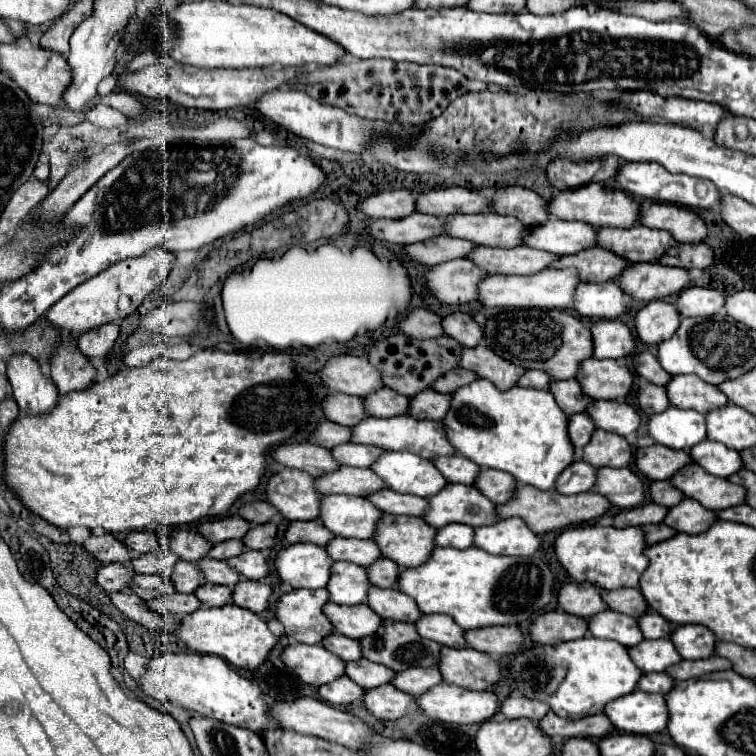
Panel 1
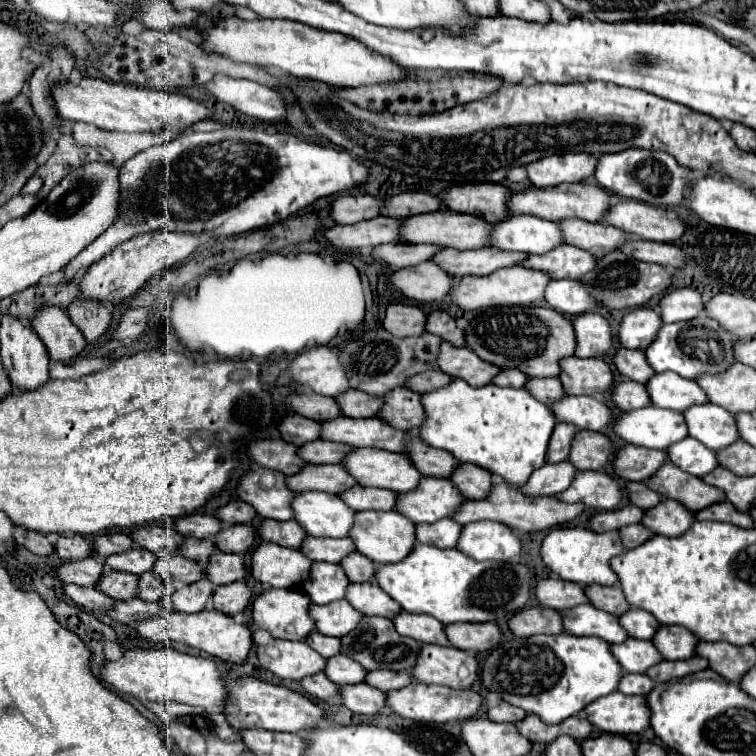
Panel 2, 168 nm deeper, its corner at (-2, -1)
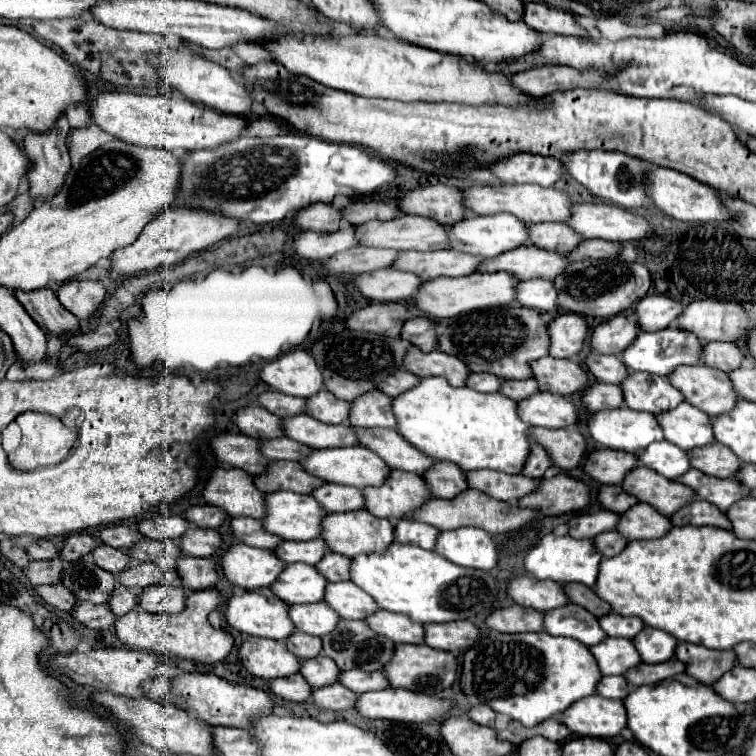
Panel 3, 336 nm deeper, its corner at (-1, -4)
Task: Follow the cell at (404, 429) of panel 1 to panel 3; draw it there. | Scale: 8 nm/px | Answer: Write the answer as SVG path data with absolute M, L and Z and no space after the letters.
M306 414L282 418L280 424L286 438L302 442L304 446L310 446L310 448L338 448L338 446L358 444L354 440L352 428L344 424L338 424L338 426L324 424Z

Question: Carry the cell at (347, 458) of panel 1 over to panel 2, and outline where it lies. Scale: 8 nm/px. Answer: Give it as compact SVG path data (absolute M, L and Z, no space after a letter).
M321 439L299 447L299 453L303 455L303 459L307 459L307 463L313 463L313 465L317 465L317 463L343 463L351 451L353 451L351 445L321 441Z

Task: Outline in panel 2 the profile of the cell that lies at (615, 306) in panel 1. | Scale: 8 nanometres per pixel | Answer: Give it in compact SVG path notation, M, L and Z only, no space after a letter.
M559 279L559 281L553 281L551 285L547 285L545 301L553 309L557 309L569 317L583 315L601 305L599 299L593 297L583 283L573 281L573 279Z

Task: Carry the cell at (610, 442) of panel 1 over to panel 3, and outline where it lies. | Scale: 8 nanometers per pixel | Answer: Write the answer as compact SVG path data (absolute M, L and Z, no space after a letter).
M536 428L530 430L530 438L534 444L540 444L548 452L552 464L562 470L578 466L586 456L584 436L576 428L562 428L562 430Z

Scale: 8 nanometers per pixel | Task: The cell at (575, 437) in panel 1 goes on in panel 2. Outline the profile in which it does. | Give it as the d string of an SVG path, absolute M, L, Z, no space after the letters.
M557 423L553 435L551 435L551 447L549 447L549 459L547 463L559 463L567 461L571 453L571 441L575 437L575 431L579 431L573 423Z

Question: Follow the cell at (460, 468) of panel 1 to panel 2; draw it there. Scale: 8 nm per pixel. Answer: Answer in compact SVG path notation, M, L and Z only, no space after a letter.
M411 439L411 451L407 451L411 459L415 459L415 465L419 471L423 471L425 477L451 477L453 467L459 463L451 453L443 449L435 449L427 445L421 439Z

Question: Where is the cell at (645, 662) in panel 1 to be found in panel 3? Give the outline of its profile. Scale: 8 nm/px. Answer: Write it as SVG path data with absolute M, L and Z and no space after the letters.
M604 638L596 646L590 646L590 652L594 654L602 676L624 674L642 662L628 638Z

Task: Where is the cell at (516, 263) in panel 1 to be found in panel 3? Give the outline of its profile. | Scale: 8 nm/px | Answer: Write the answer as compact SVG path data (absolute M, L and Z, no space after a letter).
M436 250L436 252L400 252L394 260L396 270L412 272L420 280L434 280L438 276L466 276L476 272L484 258L458 254L456 250Z

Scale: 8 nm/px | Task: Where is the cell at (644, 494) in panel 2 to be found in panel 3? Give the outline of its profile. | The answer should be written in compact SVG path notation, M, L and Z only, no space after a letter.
M600 486L598 488L598 502L604 510L622 514L630 506L636 504L636 498L630 498L620 486Z

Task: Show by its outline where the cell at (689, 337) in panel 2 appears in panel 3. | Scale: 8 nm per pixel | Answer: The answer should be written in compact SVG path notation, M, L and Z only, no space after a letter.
M666 328L666 330L658 330L658 332L640 332L638 338L622 352L620 360L630 372L640 370L640 372L656 374L656 376L666 376L676 366L700 364L698 362L698 350L700 348L702 348L702 340L694 338L694 334L686 334L684 330Z

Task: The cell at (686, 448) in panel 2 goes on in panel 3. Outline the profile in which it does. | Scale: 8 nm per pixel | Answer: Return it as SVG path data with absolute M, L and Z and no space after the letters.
M666 440L652 442L646 450L636 450L634 456L640 466L654 470L668 480L678 478L680 474L684 474L690 468L686 452Z

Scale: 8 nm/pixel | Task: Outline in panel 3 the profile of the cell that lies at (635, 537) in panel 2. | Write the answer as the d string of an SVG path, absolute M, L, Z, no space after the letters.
M616 530L602 532L602 534L598 534L598 536L594 538L594 546L596 546L596 550L598 550L604 558L612 558L612 556L620 554L626 544L628 544L628 540L622 538Z

